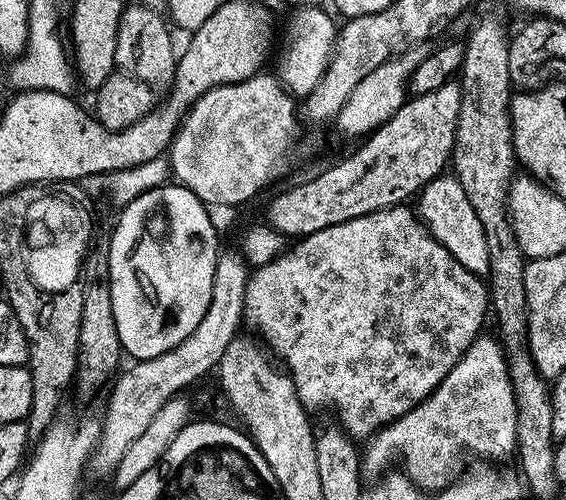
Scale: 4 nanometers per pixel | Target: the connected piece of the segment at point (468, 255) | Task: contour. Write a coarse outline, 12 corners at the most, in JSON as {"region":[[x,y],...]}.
{"region":[[433,177],[416,212],[470,273],[490,272],[490,248],[464,187]]}

